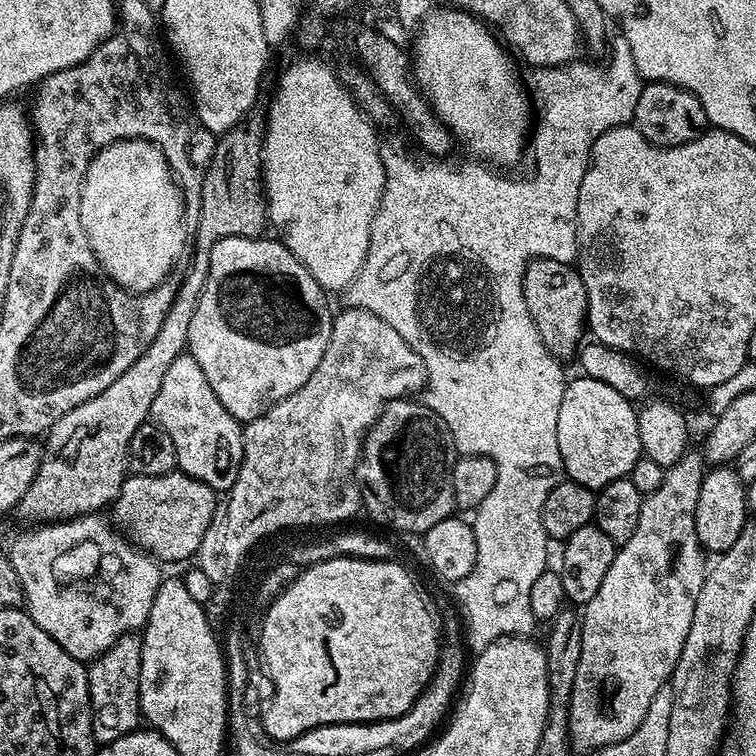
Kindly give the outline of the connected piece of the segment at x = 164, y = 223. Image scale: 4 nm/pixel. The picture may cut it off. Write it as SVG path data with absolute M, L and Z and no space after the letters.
M118 142L118 152L116 152L116 143L107 144L105 148L100 149L93 156L90 166L86 170L82 198L80 199L80 213L82 214L82 226L86 230L86 238L90 242L90 250L94 250L94 258L99 262L101 270L109 273L112 281L119 288L125 288L127 292L149 292L173 275L172 267L179 262L180 255L184 252L184 215L186 215L186 209L176 178L168 169L168 163L161 151L158 158L128 158L124 154L124 150L120 150L120 142Z

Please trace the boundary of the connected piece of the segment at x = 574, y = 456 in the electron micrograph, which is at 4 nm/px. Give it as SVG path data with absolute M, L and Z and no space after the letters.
M577 375L577 380L569 379L564 385L562 406L558 409L558 450L562 454L567 479L582 486L599 490L610 482L625 479L631 473L634 462L641 458L640 439L638 438L638 408L627 400L621 392L614 390L593 376Z

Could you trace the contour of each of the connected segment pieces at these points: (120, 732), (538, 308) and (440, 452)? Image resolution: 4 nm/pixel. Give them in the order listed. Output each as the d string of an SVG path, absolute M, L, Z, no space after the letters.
M129 634L118 638L110 650L106 650L87 665L90 702L92 703L92 733L97 745L103 746L137 731L141 727L140 714L140 671L142 670L142 642L140 636Z
M531 260L524 268L522 290L526 310L530 310L530 318L548 353L561 362L567 362L571 356L573 359L585 339L588 319L586 286L579 271L563 260Z
M416 398L388 401L365 436L362 455L356 461L354 475L363 511L368 511L370 519L400 532L428 532L456 508L453 463L452 436L434 410Z

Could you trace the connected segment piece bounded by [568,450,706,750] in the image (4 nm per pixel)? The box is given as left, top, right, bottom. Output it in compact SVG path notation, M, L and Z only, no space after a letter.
M696 450L688 451L682 458L678 458L678 462L674 462L674 466L670 466L665 471L662 486L658 486L654 494L645 496L642 502L642 514L638 514L638 527L635 528L630 542L617 547L614 562L610 562L610 570L606 570L606 578L602 578L602 586L598 586L598 594L594 594L594 598L590 598L590 602L583 605L580 616L582 655L578 658L578 674L574 674L574 690L570 694L570 706L568 707L568 735L575 747L577 744L580 748L597 750L630 737L642 725L642 720L646 717L654 694L672 679L672 672L678 665L683 646L686 645L686 638L694 617L694 606L697 605L698 594L701 593L706 573L706 563L704 564L706 552L698 542L698 534L694 526L694 514L698 510L698 490L702 490L705 471L706 461L703 455Z

